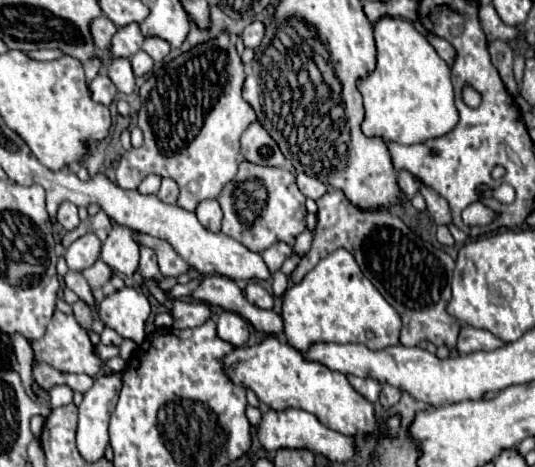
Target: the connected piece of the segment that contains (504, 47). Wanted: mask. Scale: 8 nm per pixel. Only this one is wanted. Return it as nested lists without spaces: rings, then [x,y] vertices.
[[[494,40],[488,46],[488,50],[490,50],[490,56],[492,56],[492,64],[498,68],[508,92],[516,94],[518,88],[516,88],[516,80],[514,80],[514,74],[512,74],[512,60],[514,60],[512,48],[502,40]]]

